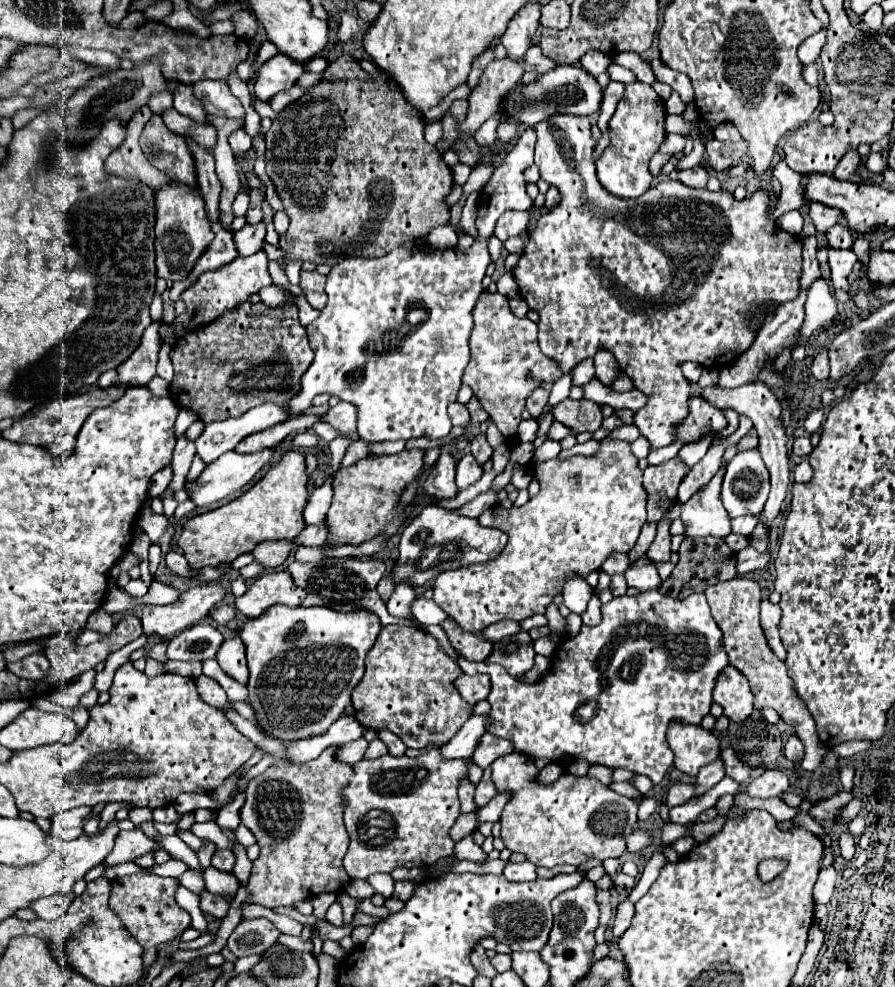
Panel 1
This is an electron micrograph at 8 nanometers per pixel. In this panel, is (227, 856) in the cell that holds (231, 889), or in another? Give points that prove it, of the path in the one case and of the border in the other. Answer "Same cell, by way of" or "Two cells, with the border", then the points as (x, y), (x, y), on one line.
Two cells, with the border (212, 867), (215, 867), (217, 868), (217, 870), (223, 872), (232, 873)

